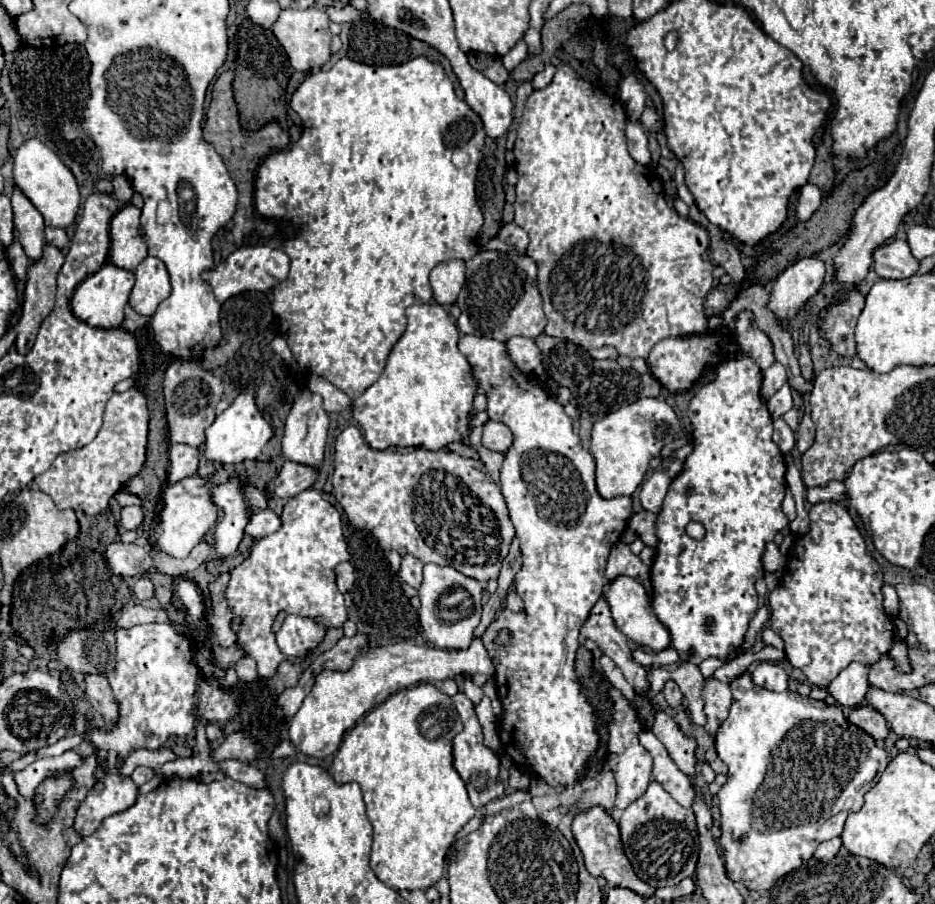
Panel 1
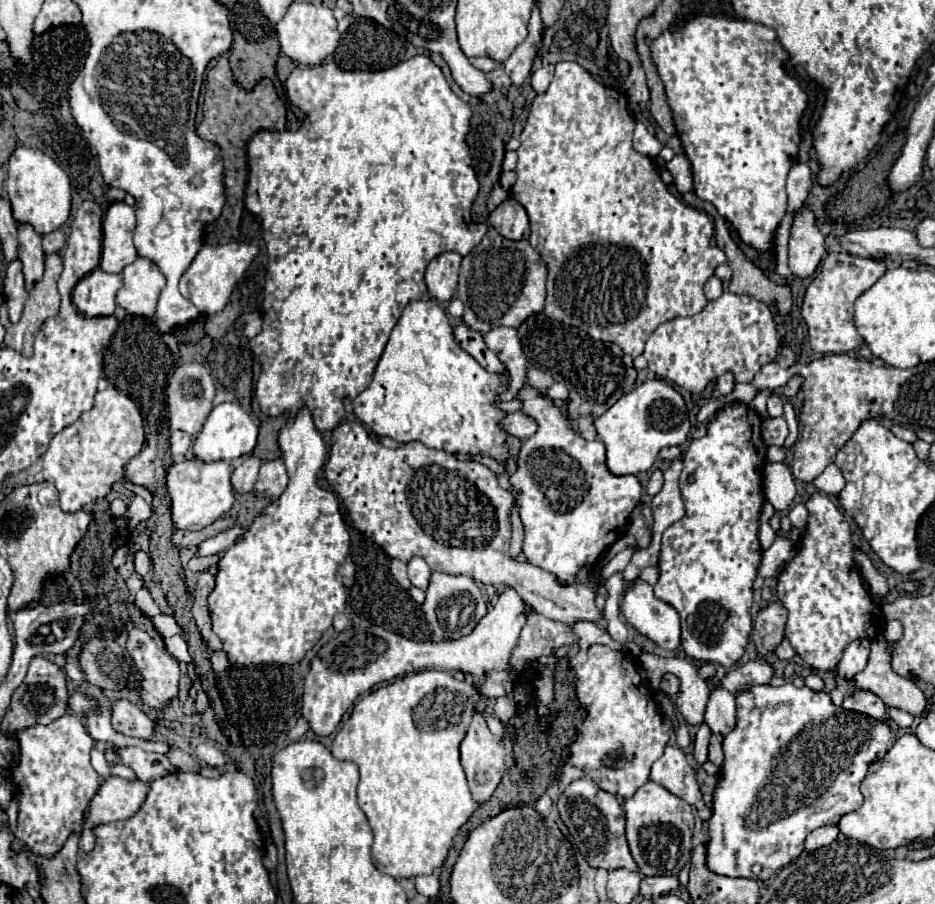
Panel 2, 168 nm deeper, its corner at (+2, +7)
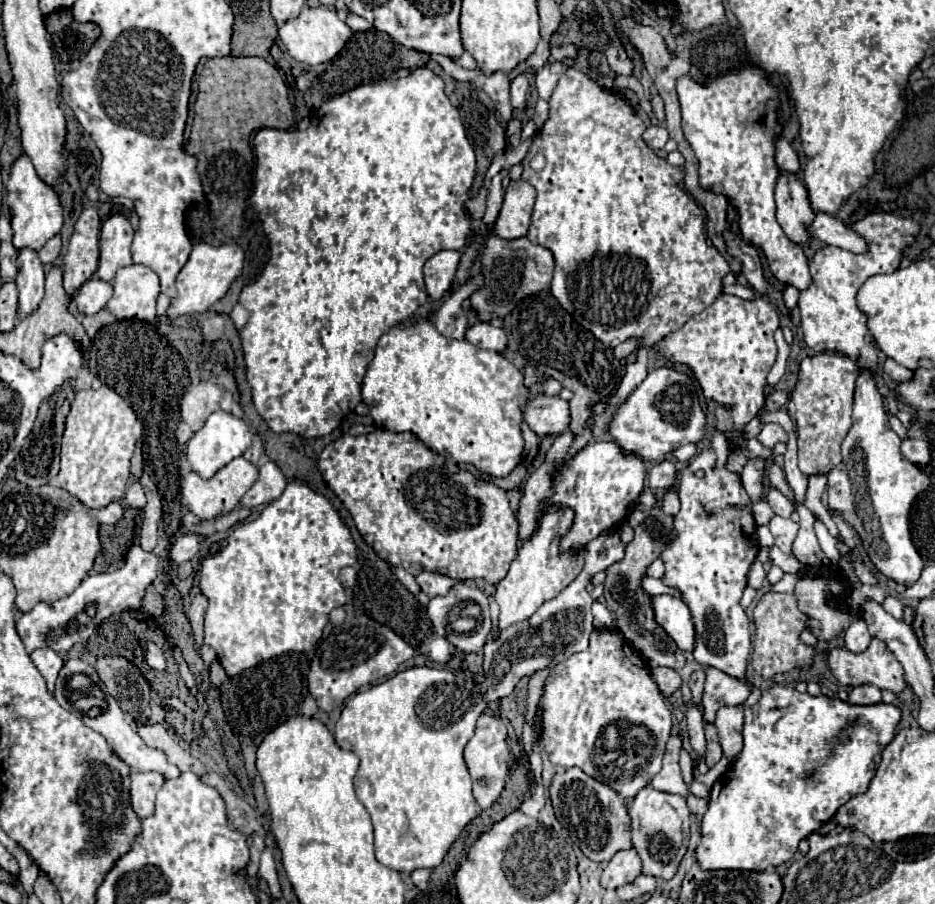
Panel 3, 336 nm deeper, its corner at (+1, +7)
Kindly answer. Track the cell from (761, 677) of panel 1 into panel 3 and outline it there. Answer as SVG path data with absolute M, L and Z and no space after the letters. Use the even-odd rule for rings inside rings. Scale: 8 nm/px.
M706 668L706 684L704 684L704 720L714 722L714 716L720 706L738 706L750 694L750 686L746 680L732 678L716 668Z

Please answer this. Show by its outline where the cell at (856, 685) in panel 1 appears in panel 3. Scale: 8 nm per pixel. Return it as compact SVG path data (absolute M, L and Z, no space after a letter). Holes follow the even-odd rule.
M856 618L856 622L852 622L852 626L848 626L844 640L846 640L846 648L856 654L864 652L868 648L872 636L868 634L868 628L864 626L862 618Z

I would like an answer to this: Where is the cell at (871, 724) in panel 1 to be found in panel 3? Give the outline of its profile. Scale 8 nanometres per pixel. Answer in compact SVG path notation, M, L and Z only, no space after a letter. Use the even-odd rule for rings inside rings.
M872 684L856 686L856 688L852 688L848 702L850 702L850 704L878 704L878 702L882 702L882 698L880 698L880 688L872 686Z

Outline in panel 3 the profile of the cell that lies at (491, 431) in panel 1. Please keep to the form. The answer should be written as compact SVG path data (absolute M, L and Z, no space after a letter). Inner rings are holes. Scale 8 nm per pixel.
M538 394L528 400L524 420L540 438L548 434L562 434L570 426L570 408L568 402L560 400L558 396L550 398L546 394Z

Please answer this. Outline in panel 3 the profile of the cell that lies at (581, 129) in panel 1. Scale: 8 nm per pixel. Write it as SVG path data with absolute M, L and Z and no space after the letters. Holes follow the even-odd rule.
M568 68L562 74L562 78L550 98L550 118L538 130L534 144L530 146L526 158L522 160L522 166L524 166L522 178L528 180L538 192L526 238L534 244L550 248L554 254L556 268L554 268L554 278L552 278L552 294L560 302L560 306L564 306L564 310L568 310L576 318L576 322L580 322L584 328L592 330L592 334L596 334L596 338L600 338L600 342L604 342L604 346L610 346L610 348L614 348L616 344L624 342L630 336L640 336L644 346L656 344L666 334L684 326L694 314L700 314L702 310L706 310L718 298L720 288L722 288L722 278L730 272L730 266L724 260L724 256L710 242L706 242L708 238L706 238L706 230L704 230L702 208L680 186L682 178L684 178L684 168L672 166L672 164L668 166L668 162L664 158L656 156L656 152L642 140L644 130L646 130L644 122L634 114L632 106L622 96L604 90L592 78L588 78L584 72ZM536 154L542 154L546 158L546 166L540 172L532 170L528 164L532 160L532 156L536 156Z

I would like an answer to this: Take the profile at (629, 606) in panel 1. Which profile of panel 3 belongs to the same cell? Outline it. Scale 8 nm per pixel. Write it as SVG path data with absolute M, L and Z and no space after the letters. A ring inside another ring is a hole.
M654 596L652 600L656 622L672 636L682 652L692 652L696 644L696 630L692 626L692 612L688 604L674 596Z

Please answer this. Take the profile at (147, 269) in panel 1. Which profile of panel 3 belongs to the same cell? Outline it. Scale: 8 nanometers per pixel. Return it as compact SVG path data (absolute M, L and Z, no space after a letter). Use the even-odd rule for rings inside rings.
M144 264L120 268L112 280L114 294L106 308L116 320L134 318L156 322L156 298L160 294L160 278Z

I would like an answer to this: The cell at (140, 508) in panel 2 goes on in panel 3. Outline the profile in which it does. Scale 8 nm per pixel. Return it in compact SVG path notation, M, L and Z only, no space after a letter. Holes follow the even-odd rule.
M134 482L128 492L126 492L126 504L132 506L132 508L144 508L146 506L146 498L144 498L144 492L142 492L142 486L138 482Z

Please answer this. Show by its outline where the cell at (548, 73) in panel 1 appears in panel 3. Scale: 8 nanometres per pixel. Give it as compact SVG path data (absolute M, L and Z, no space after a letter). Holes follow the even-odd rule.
M556 62L556 64L548 64L544 66L538 74L536 74L536 90L538 96L542 100L548 100L556 88L556 82L560 80L560 76L564 74L564 70L568 70L568 66L564 62Z

